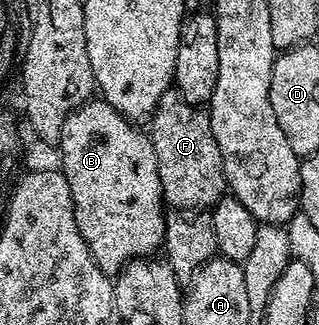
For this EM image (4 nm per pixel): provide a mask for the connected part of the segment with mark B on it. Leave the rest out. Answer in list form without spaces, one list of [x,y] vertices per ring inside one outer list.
[[[90,99],[69,114],[59,138],[59,168],[71,187],[75,223],[97,266],[110,275],[120,273],[128,261],[135,261],[139,257],[152,258],[156,254],[153,252],[156,249],[158,252],[165,243],[167,209],[161,196],[159,163],[155,163],[155,151],[149,141],[148,132],[140,133],[137,129],[140,128],[119,115],[119,111],[115,111],[115,107],[108,105],[104,99]]]

